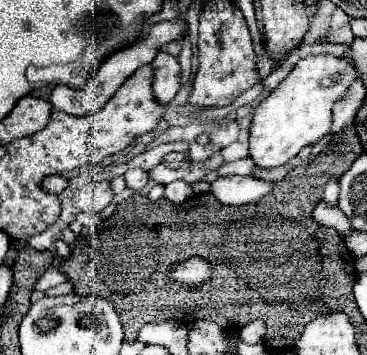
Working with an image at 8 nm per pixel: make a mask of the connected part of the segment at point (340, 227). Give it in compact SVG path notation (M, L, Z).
M325 199L317 201L315 209L313 209L313 219L317 219L321 225L327 225L327 227L335 227L337 231L347 231L351 229L347 217L343 215L343 211L339 207L329 207L325 205Z

